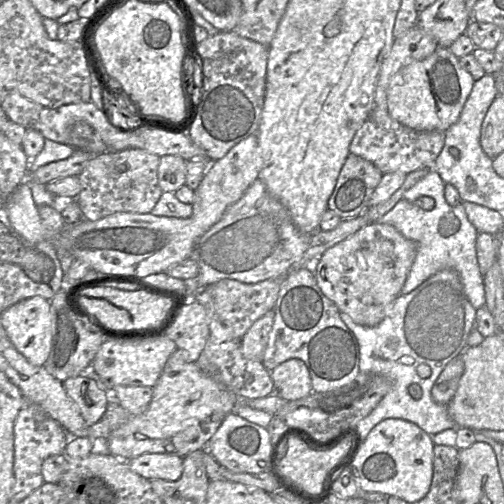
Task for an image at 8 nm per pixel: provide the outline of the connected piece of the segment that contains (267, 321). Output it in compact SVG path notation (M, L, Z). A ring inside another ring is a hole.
M274 309L255 321L248 329L241 339L241 351L244 357L262 361L273 322Z

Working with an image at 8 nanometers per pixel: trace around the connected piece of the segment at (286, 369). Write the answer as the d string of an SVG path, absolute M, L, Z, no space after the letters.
M297 358L289 359L271 372L274 392L284 400L298 400L312 391L311 376L306 364Z

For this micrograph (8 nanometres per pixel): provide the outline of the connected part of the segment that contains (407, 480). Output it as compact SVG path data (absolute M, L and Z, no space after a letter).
M385 419L369 432L350 469L361 492L377 492L408 503L417 502L430 489L433 447L432 436L416 424L403 419Z

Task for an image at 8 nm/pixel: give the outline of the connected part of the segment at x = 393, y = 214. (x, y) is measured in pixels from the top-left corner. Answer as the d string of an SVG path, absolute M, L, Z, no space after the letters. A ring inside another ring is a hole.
M431 170L408 189L398 202L368 207L361 215L367 219L368 224L380 222L394 226L404 237L416 244L416 257L402 287L402 295L415 290L434 274L449 269L457 273L468 301L477 310L486 303L483 275L476 253L479 232L469 221L462 203L457 206L447 203L444 196L445 185L438 172ZM421 196L434 199L435 206L432 210L421 209L413 203Z

